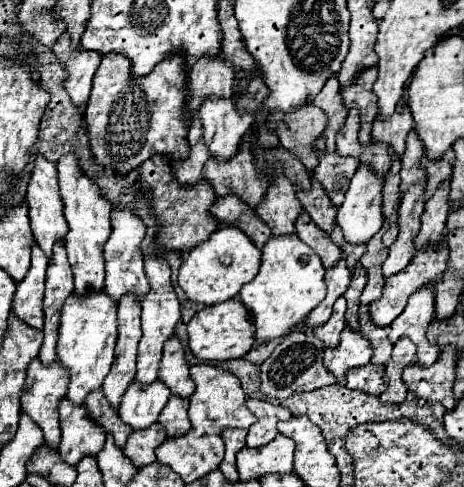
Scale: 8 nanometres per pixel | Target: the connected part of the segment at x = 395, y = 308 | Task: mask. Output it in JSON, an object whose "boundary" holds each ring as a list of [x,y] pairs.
{"boundary":[[[442,242],[426,246],[424,250],[416,252],[416,256],[412,258],[412,262],[400,274],[394,274],[392,278],[386,280],[382,296],[376,302],[370,304],[370,316],[372,316],[374,324],[378,324],[378,326],[390,326],[394,322],[394,318],[398,318],[402,314],[402,310],[406,308],[406,302],[408,302],[410,294],[414,294],[420,286],[436,282],[436,278],[440,278],[444,274],[446,266],[448,266],[448,246],[442,244]]]}

